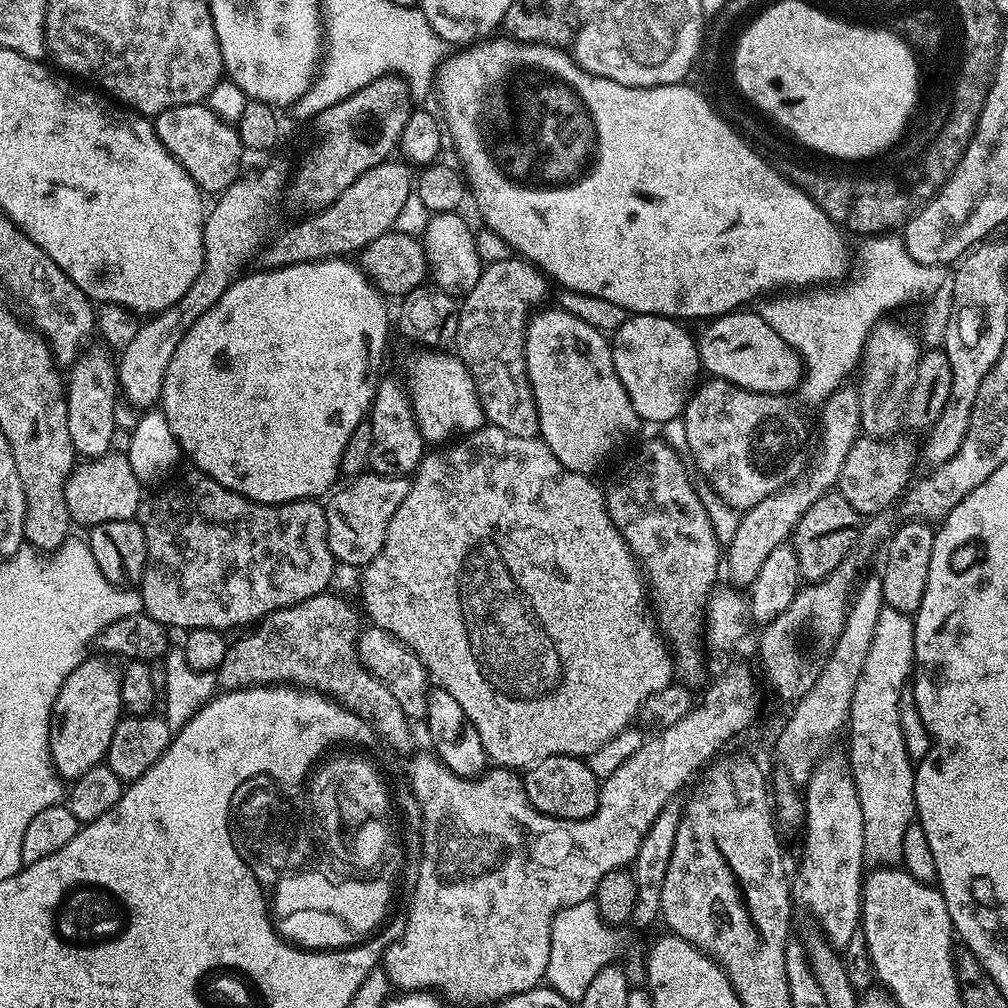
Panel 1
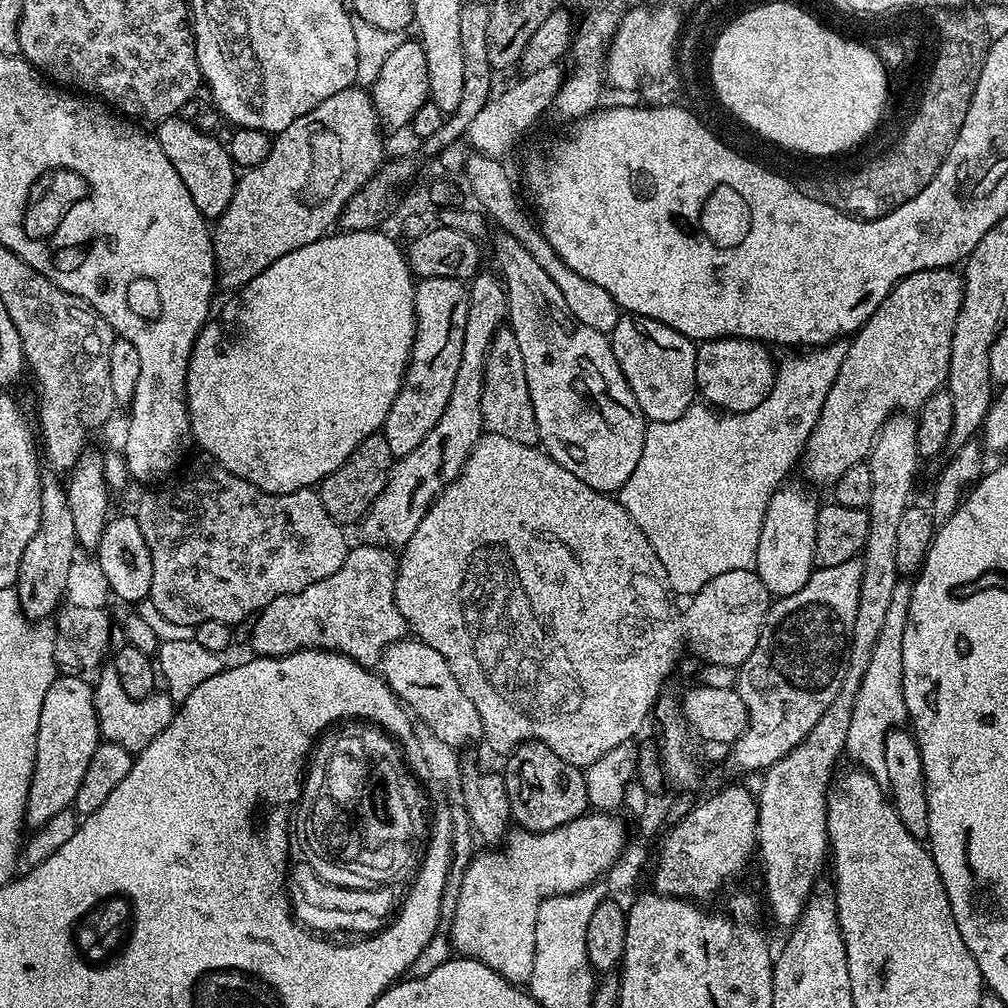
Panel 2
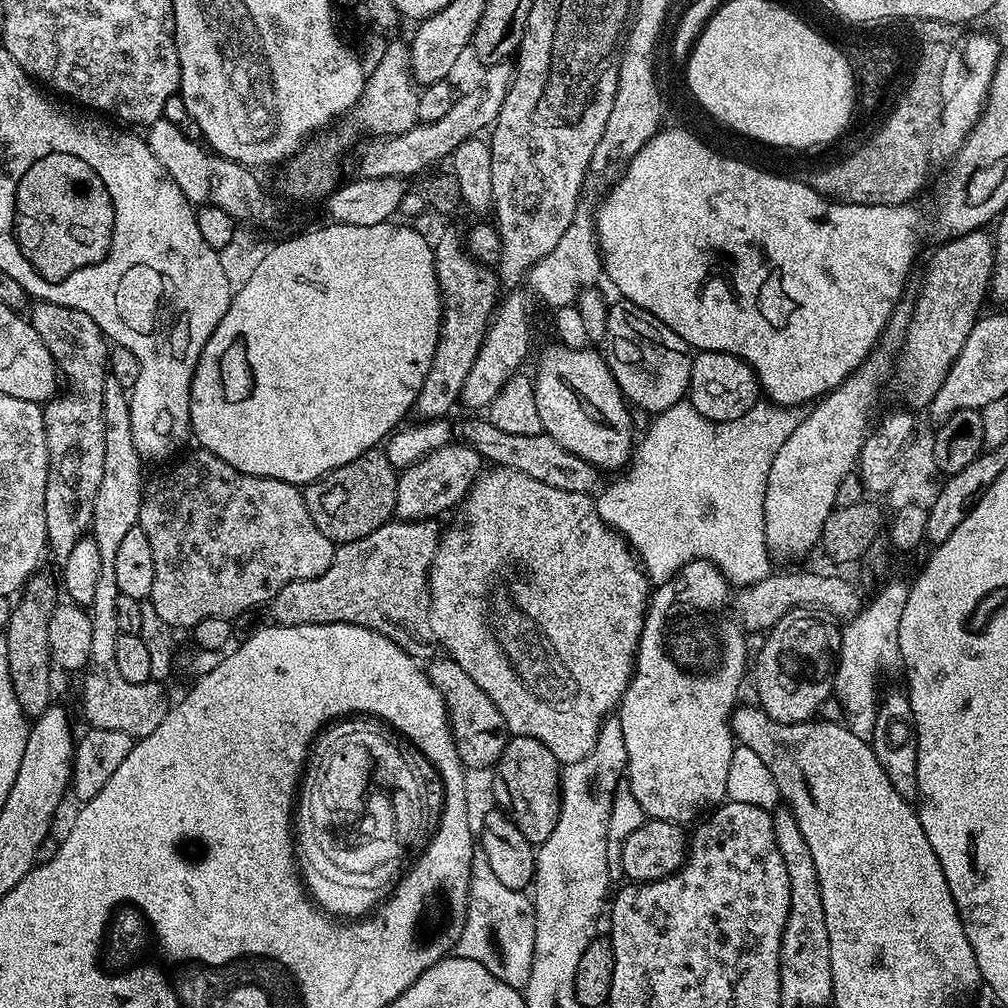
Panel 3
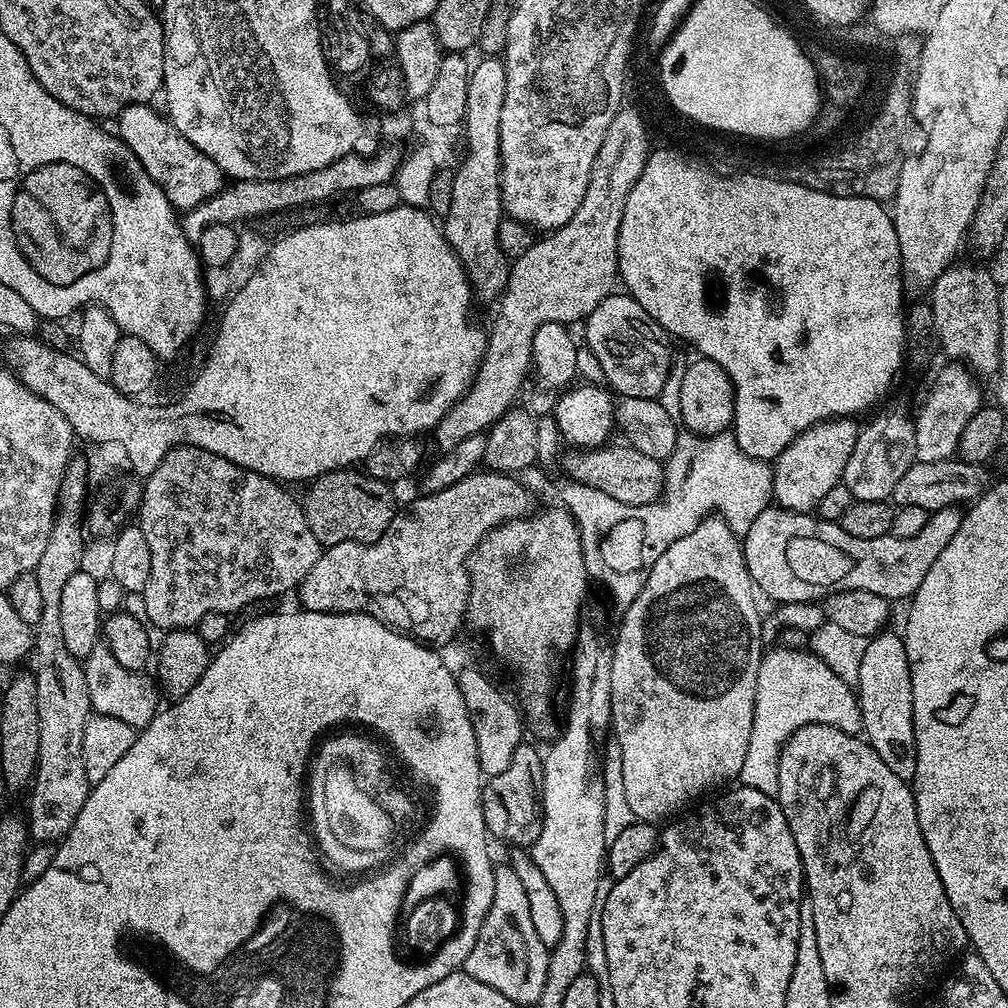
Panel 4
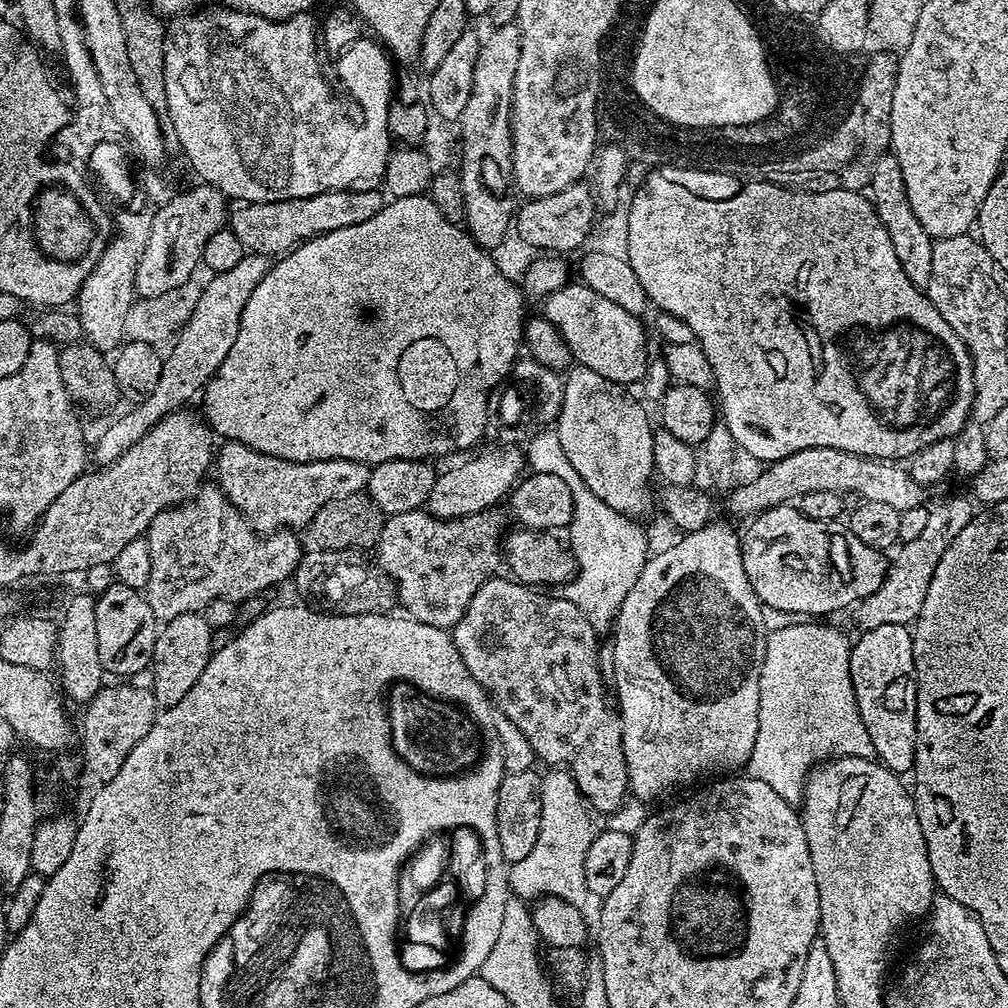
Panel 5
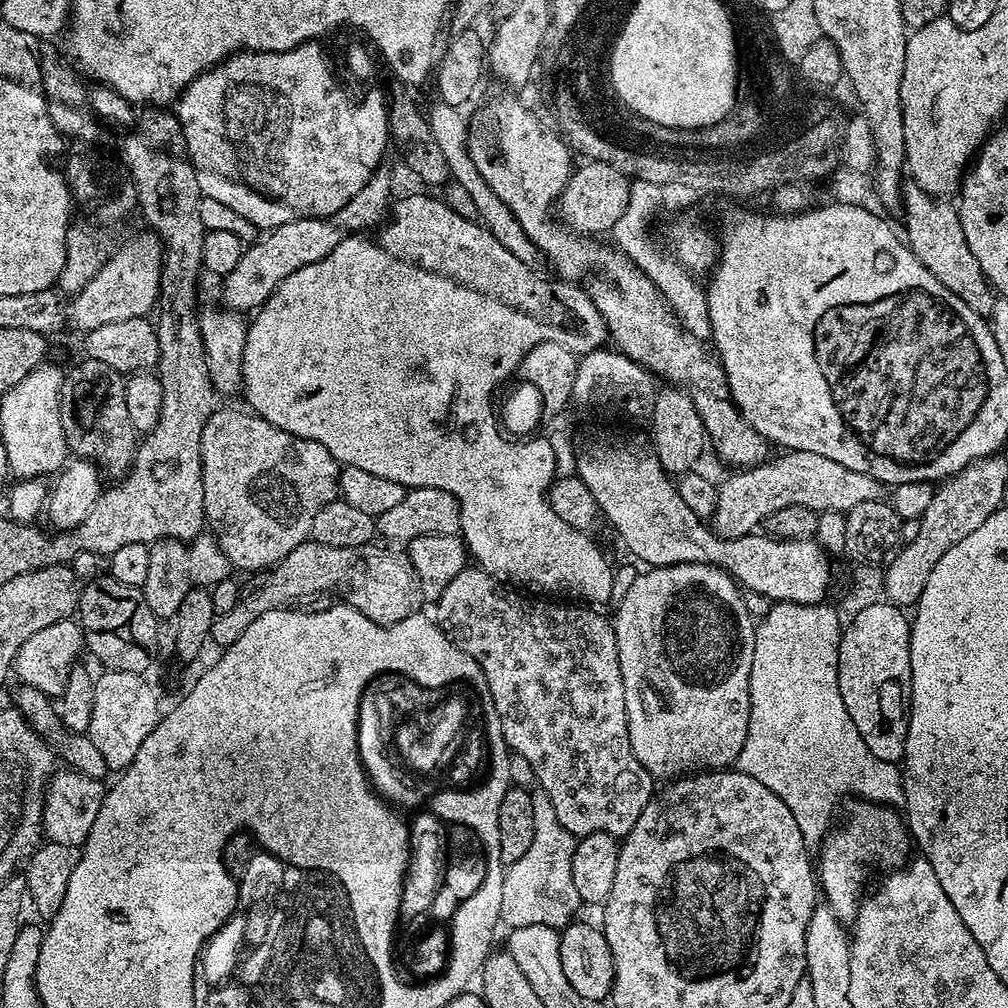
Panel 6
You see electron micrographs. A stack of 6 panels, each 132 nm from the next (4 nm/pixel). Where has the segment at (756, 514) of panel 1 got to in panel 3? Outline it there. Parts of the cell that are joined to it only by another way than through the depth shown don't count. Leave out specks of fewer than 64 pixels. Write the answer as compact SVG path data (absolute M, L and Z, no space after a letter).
M979 230L953 236L932 256L924 272L924 285L914 296L910 326L906 330L904 347L898 355L898 378L908 387L908 400L916 408L927 409L938 386L946 382L954 358L962 354L970 330L974 330L981 315L992 282L994 266L994 236L991 231Z

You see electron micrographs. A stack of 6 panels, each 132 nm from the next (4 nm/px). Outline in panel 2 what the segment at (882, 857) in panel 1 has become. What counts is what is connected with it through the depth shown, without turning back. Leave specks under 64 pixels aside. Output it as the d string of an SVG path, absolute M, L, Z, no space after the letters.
M900 579L894 586L894 594L890 597L890 611L882 625L882 634L878 634L878 642L874 646L874 654L870 654L870 666L866 666L866 674L858 686L858 698L854 702L854 714L850 714L850 731L846 733L846 752L857 760L863 771L869 772L874 779L884 782L886 776L886 734L893 728L905 723L908 711L902 690L902 634L906 634L906 622L910 614L910 598L912 584L907 579Z

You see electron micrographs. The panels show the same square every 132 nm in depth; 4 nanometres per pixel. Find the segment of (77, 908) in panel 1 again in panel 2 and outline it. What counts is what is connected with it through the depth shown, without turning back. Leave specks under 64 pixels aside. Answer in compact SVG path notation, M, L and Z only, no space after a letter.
M112 888L112 892L103 892L96 896L84 912L80 912L68 924L68 944L72 944L72 956L84 964L91 972L108 972L108 968L116 968L124 956L128 956L128 948L132 948L132 940L136 940L136 928L140 925L140 908L136 908L136 896L132 892L124 892L124 888Z

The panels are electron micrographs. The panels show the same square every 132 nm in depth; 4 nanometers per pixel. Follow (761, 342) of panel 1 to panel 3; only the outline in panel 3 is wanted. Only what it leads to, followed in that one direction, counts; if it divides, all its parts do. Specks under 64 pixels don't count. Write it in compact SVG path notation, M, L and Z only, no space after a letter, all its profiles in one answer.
M697 351L693 355L686 398L694 410L702 414L702 418L710 418L714 422L730 422L734 418L742 418L742 414L753 408L761 396L756 372L744 360L725 352Z

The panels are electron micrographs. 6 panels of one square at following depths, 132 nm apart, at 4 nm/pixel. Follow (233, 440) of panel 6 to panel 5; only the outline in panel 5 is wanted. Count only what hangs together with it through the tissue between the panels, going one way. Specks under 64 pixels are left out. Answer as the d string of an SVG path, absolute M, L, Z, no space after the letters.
M233 440L221 443L214 456L215 483L224 491L224 497L242 513L255 532L267 534L281 530L300 530L311 522L320 506L334 499L359 496L367 489L369 465L353 460L334 458L333 460L311 460L310 462L290 462L286 458L274 458L262 454L245 444Z

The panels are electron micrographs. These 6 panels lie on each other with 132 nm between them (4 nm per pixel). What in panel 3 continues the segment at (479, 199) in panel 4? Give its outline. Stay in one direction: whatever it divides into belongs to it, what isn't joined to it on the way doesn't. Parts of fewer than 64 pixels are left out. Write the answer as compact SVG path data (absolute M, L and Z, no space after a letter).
M456 232L442 233L440 241L434 244L432 257L436 263L435 279L440 284L442 319L440 341L414 405L414 412L420 415L417 417L421 421L447 417L448 411L457 407L462 382L466 382L466 374L470 374L470 366L474 366L474 358L488 333L488 326L502 296L499 275L489 265L480 263L468 253L462 243L461 233L460 236Z

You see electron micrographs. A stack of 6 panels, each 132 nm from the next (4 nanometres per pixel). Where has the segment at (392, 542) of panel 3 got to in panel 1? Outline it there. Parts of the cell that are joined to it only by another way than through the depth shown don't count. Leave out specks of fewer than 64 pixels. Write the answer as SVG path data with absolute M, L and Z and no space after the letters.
M332 590L271 612L252 630L257 632L229 643L226 658L215 673L217 685L231 690L286 684L323 692L370 722L381 741L385 740L400 752L411 753L413 721L402 710L398 698L394 698L358 658L356 643L362 623L358 608L357 612L350 601L335 596Z

